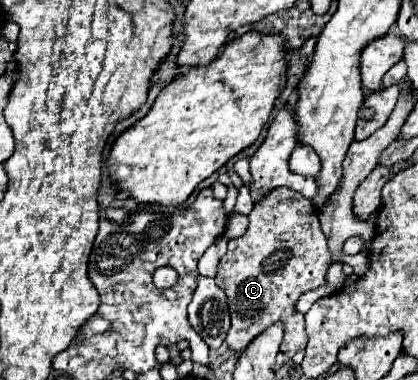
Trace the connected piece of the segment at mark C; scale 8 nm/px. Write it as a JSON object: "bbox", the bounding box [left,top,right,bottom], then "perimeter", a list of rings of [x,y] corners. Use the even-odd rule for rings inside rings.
{"bbox":[214,188,332,352],"perimeter":[[[276,188],[254,204],[248,220],[248,230],[228,242],[228,252],[222,256],[214,278],[228,296],[232,326],[226,344],[236,352],[278,322],[288,330],[288,340],[298,342],[298,332],[304,332],[304,314],[296,310],[296,302],[304,292],[326,284],[326,272],[332,264],[326,236],[318,222],[318,210],[302,194]]]}

